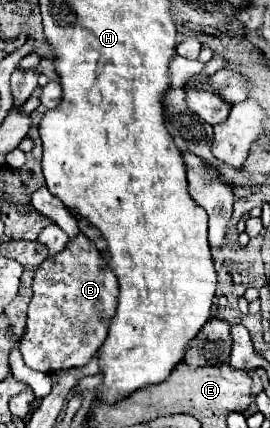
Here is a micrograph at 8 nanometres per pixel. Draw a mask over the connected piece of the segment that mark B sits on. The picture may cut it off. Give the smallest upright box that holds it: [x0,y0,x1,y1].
[20,230,118,372]

